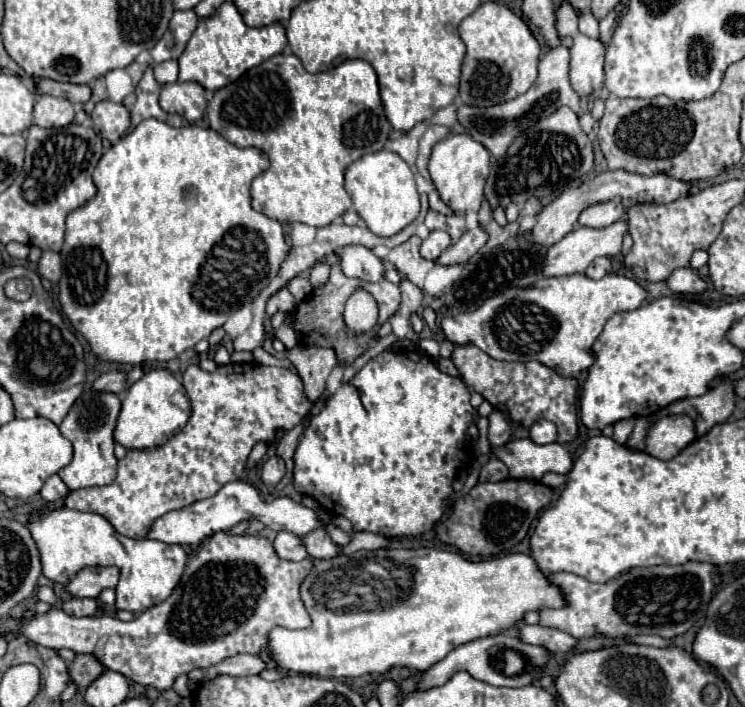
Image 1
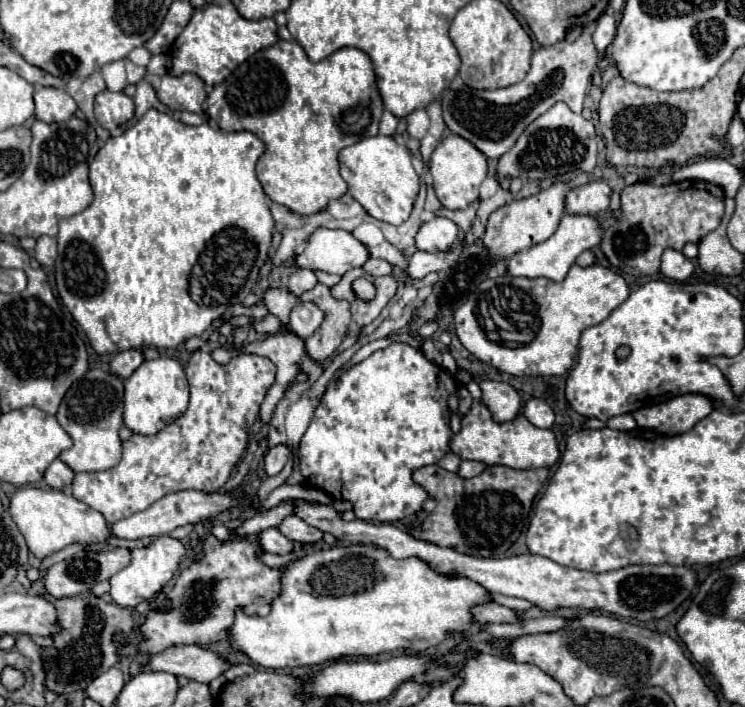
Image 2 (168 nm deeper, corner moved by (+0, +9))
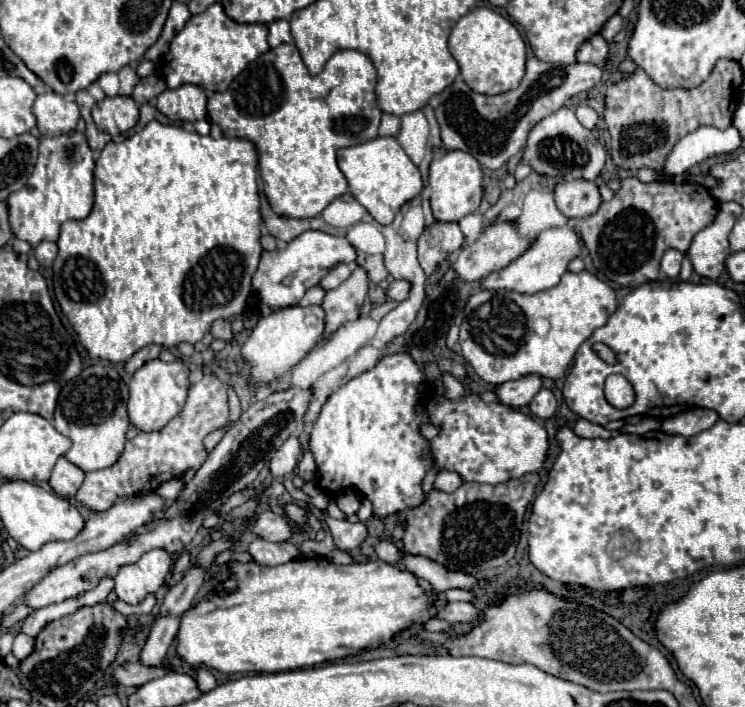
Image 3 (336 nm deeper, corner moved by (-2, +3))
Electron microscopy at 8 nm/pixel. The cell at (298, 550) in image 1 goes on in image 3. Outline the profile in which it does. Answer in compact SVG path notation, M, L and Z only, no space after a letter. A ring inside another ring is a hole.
M255 539L249 545L249 553L253 555L253 561L261 563L261 565L281 565L287 561L293 561L299 551L295 549L293 543L271 543L265 539Z

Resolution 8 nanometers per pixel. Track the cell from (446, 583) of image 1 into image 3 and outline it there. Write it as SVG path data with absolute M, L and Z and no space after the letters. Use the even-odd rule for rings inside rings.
M313 557L303 561L293 559L291 563L275 567L265 567L255 561L235 561L227 571L217 575L217 581L223 581L231 573L239 579L239 591L231 595L209 595L197 607L185 611L181 619L177 651L191 665L207 665L223 673L279 673L287 669L315 667L323 661L337 659L335 651L339 647L353 651L377 649L381 643L389 643L397 633L437 617L447 605L443 593L425 591L413 573L371 559L335 565L323 557Z

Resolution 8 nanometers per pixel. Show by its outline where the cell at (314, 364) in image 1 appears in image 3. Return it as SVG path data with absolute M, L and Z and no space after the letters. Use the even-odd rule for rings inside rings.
M357 267L345 283L341 283L337 289L331 289L325 293L325 299L321 303L321 307L325 311L323 337L331 335L341 325L355 321L359 317L359 309L367 297L367 287L369 287L367 273L361 267Z

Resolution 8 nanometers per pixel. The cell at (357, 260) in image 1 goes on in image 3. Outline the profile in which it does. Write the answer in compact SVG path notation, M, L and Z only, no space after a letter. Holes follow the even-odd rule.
M305 231L303 235L295 237L283 251L279 249L263 251L259 269L253 275L253 289L257 293L249 301L251 303L261 301L271 307L295 305L303 297L305 289L319 283L319 273L323 273L325 269L329 271L339 263L355 263L355 261L357 261L357 253L345 237L329 235L323 231Z

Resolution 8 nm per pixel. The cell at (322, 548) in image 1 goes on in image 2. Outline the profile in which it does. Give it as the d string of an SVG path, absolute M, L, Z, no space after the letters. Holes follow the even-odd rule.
M289 515L285 517L279 527L277 527L285 537L289 537L291 541L297 541L301 545L309 545L309 543L317 543L323 539L323 533L311 525L307 525L301 517L297 515Z

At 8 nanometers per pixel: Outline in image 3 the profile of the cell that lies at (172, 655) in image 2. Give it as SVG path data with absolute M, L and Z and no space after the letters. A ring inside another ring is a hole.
M141 661L137 663L127 663L127 665L121 665L115 669L113 677L121 683L121 685L127 685L127 687L141 687L143 683L151 681L151 679L157 679L157 677L163 677L165 673L169 673L171 669L169 667L163 667L163 665L157 665L157 667L147 667L143 665Z

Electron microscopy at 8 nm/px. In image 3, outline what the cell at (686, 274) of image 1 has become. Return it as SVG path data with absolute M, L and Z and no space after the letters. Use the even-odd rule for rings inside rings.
M667 249L663 259L661 259L661 273L669 279L677 279L681 273L681 261L683 261L683 253L675 251L675 249Z

